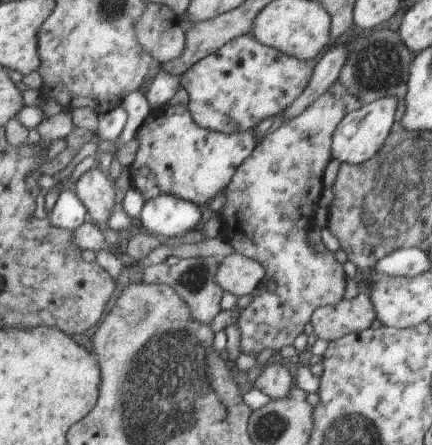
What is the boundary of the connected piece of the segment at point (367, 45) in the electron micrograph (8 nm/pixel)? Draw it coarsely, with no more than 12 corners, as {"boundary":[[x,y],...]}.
{"boundary":[[353,26],[336,82],[364,105],[404,106],[414,53],[399,33]]}

